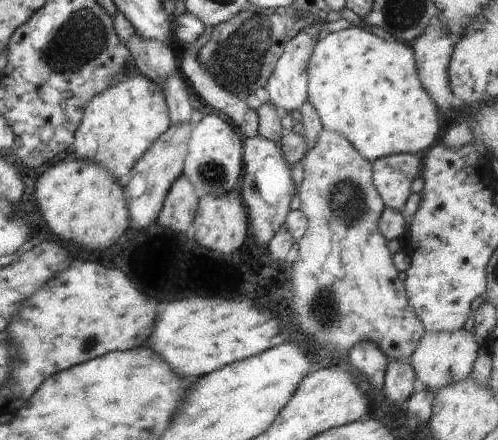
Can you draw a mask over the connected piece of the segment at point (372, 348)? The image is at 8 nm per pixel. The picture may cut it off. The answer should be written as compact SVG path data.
M361 341L348 351L345 360L372 386L383 388L383 379L389 360L373 343Z

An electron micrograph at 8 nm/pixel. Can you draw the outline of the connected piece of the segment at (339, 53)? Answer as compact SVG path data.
M354 26L324 34L312 50L307 63L307 76L307 102L318 114L323 129L344 136L370 162L401 153L422 152L440 132L445 113L438 110L420 83L411 44L396 40L386 42L370 31Z

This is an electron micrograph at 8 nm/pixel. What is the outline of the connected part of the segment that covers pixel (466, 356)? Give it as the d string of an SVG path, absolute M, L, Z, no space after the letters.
M457 329L455 332L425 332L418 348L409 357L408 362L415 371L415 378L420 380L426 389L438 392L440 388L458 383L469 378L476 361L480 344L473 333Z

